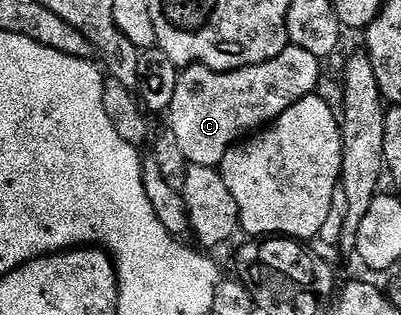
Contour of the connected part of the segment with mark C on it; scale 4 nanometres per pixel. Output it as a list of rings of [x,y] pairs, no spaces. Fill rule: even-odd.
[[[289,44],[268,63],[221,73],[203,65],[183,68],[168,110],[168,128],[192,165],[221,166],[224,155],[247,135],[261,130],[300,99],[311,96],[322,69],[320,59]]]

